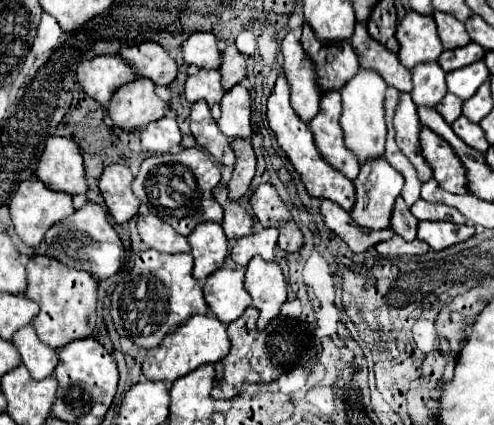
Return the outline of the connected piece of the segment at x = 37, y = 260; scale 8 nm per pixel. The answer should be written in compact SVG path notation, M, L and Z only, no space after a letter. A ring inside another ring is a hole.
M35 255L27 263L27 291L25 295L39 303L41 311L35 317L35 331L43 343L61 349L75 339L85 339L95 329L97 319L97 281L87 275L87 271L77 271L67 265L61 265L53 257Z

